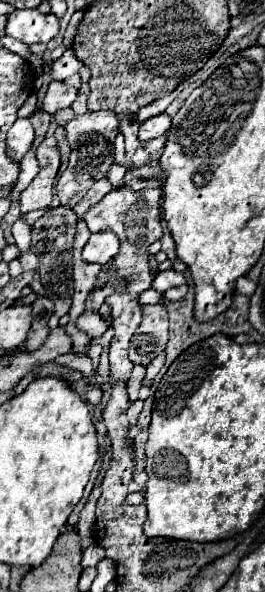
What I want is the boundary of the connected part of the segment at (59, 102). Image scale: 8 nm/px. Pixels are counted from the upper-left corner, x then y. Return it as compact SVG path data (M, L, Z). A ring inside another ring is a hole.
M52 82L46 92L42 110L48 114L54 114L60 108L68 108L76 100L76 94L78 94L78 88L66 86L64 82Z

